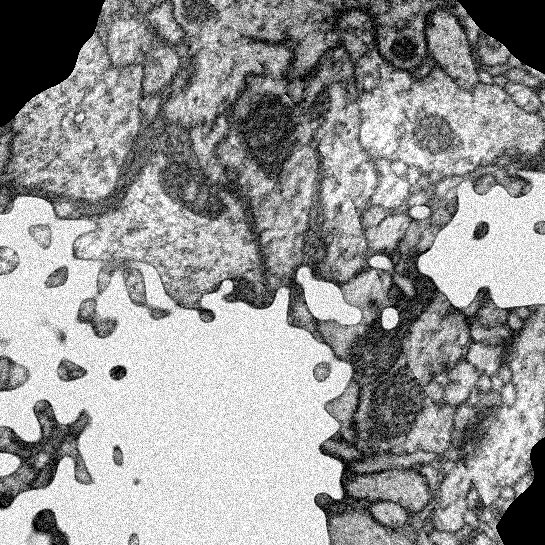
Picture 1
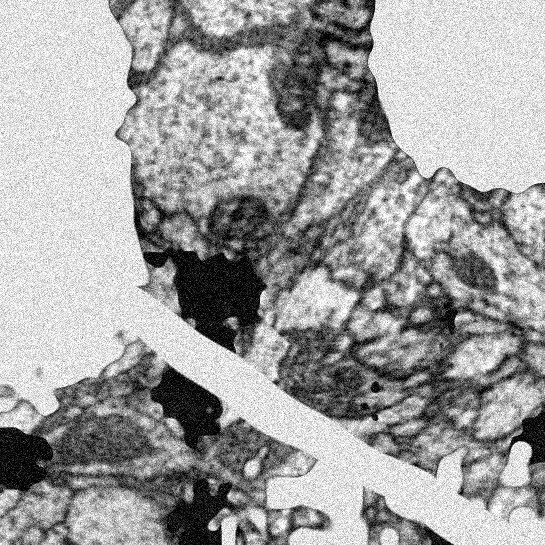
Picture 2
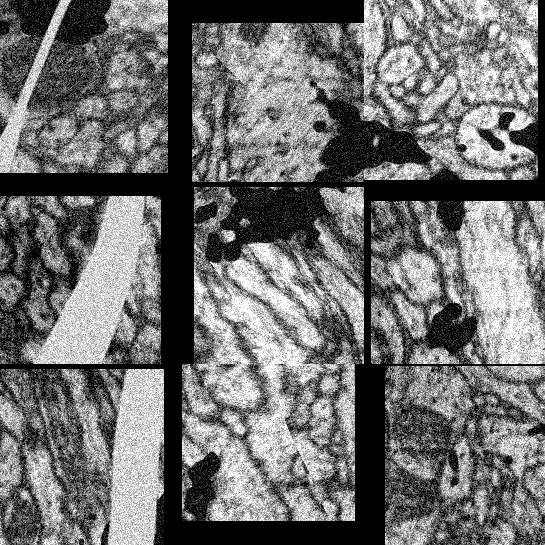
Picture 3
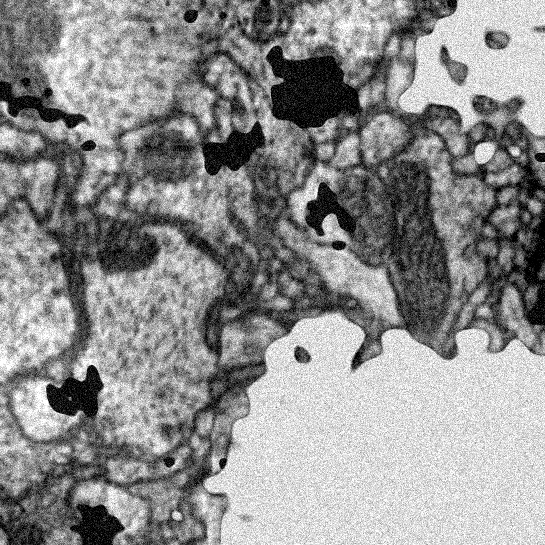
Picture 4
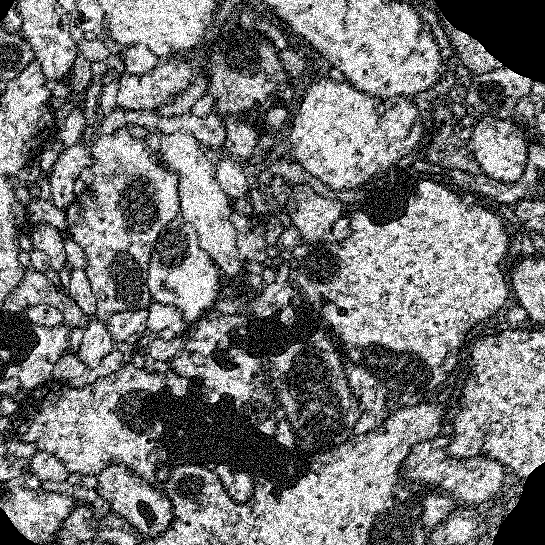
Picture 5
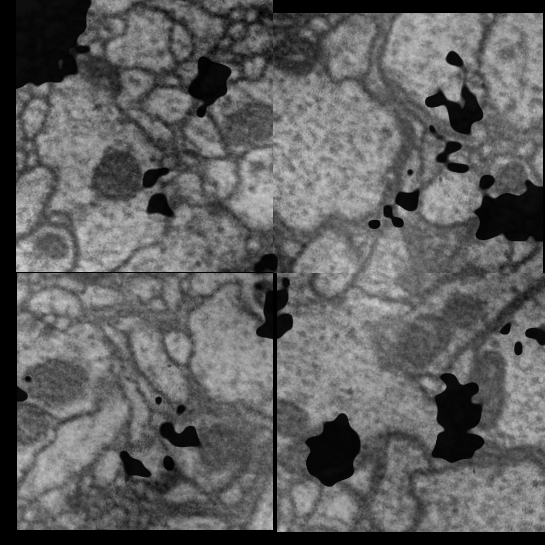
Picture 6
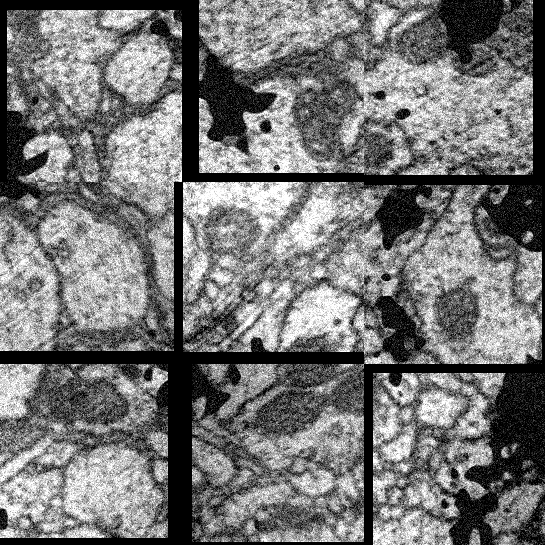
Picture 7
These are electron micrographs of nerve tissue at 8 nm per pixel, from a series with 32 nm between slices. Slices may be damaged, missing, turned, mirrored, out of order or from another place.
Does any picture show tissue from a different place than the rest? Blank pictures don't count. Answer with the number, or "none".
3

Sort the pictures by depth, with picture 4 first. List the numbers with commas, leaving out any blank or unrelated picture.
4, 2, 1, 7, 6, 5

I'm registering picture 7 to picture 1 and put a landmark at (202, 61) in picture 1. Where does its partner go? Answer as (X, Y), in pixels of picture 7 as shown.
(380, 79)

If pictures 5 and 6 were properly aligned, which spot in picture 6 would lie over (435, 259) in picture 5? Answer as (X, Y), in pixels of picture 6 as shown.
(324, 159)

